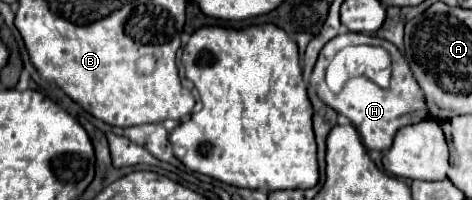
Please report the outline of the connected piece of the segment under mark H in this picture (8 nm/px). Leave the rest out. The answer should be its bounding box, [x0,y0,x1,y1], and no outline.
[310,33,428,149]

